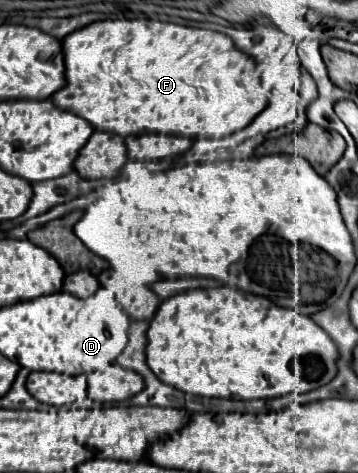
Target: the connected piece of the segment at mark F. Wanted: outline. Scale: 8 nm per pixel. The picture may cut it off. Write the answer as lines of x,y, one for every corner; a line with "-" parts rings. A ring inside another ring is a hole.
106,19
92,22
80,30
70,32
62,40
62,52
64,52
64,68
66,68
66,86
52,96
52,102
62,110
70,110
76,116
82,116
96,130
104,130
104,132
112,132
112,134
120,134
120,136
142,134
142,132
178,134
178,136
188,136
188,138
230,136
230,134
246,128
268,106
268,98
264,96
264,92
258,92
256,60
252,56
246,56
238,48
234,48
234,42
220,32
188,28
188,26
180,26
180,24
170,24
170,22
151,19

